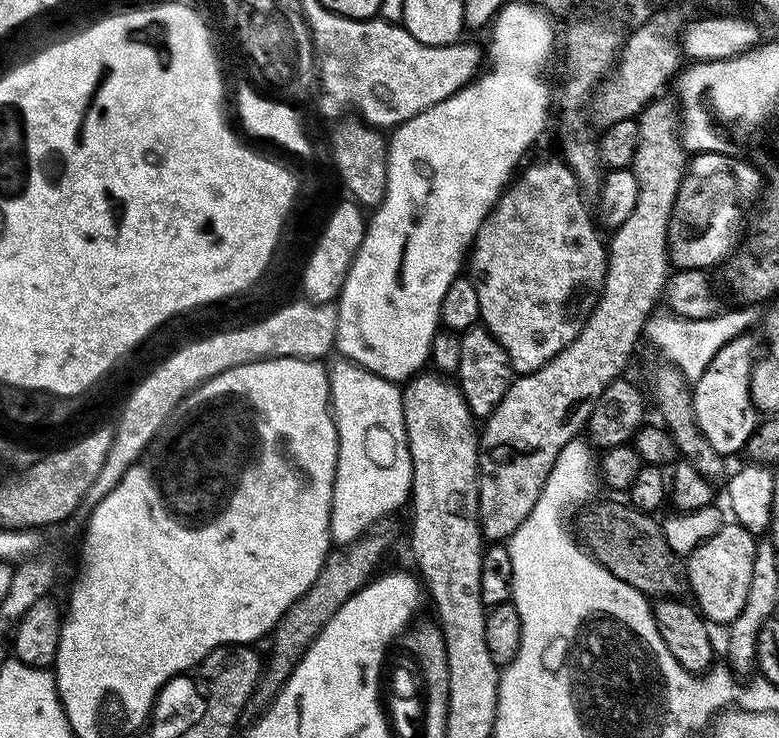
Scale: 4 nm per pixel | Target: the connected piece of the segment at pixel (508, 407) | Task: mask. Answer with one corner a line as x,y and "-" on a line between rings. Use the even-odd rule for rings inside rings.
657,98
645,106
640,113
640,134
638,154
634,156
632,173
638,178
638,202
630,218
622,222
620,228
611,233
612,241
606,244
608,270
604,274
604,283
594,307
589,311
588,319
580,327
579,334
570,346
566,346
550,362
538,370
517,375
506,390
502,402
483,421
480,438
480,509
479,516
485,541
504,542
526,522
546,478
562,450
571,440
577,439
585,431
590,414
602,398
602,390
610,382
621,379
624,367
636,348
636,342
642,338
644,326
656,303
661,303
664,289
668,286
670,261
668,259
668,227
670,214
674,210
674,198
678,198
678,186
682,186
684,175
690,163
682,139
682,116
677,105
665,98

